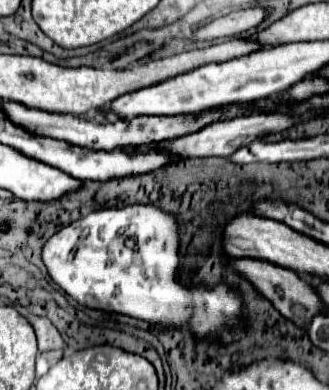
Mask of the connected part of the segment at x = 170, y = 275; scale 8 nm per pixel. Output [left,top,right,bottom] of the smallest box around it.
[41,205,241,341]

